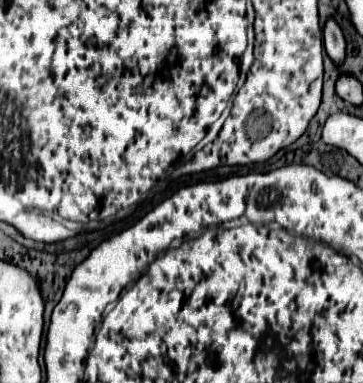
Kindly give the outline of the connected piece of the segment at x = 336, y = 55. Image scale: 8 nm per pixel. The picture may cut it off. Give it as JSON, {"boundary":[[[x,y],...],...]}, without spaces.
{"boundary":[[[334,19],[326,21],[324,27],[324,49],[328,53],[328,57],[334,61],[336,67],[340,67],[346,59],[346,41],[342,35],[342,29],[338,27],[338,23]]]}

